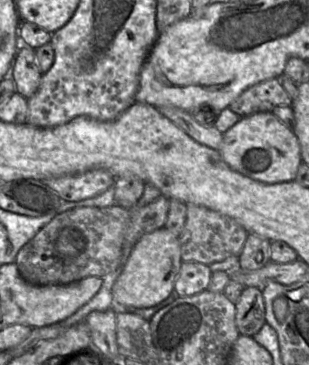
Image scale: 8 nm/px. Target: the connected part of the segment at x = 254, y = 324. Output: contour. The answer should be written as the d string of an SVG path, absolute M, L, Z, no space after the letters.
M245 287L234 305L235 323L240 335L253 336L266 323L264 297L259 288Z

